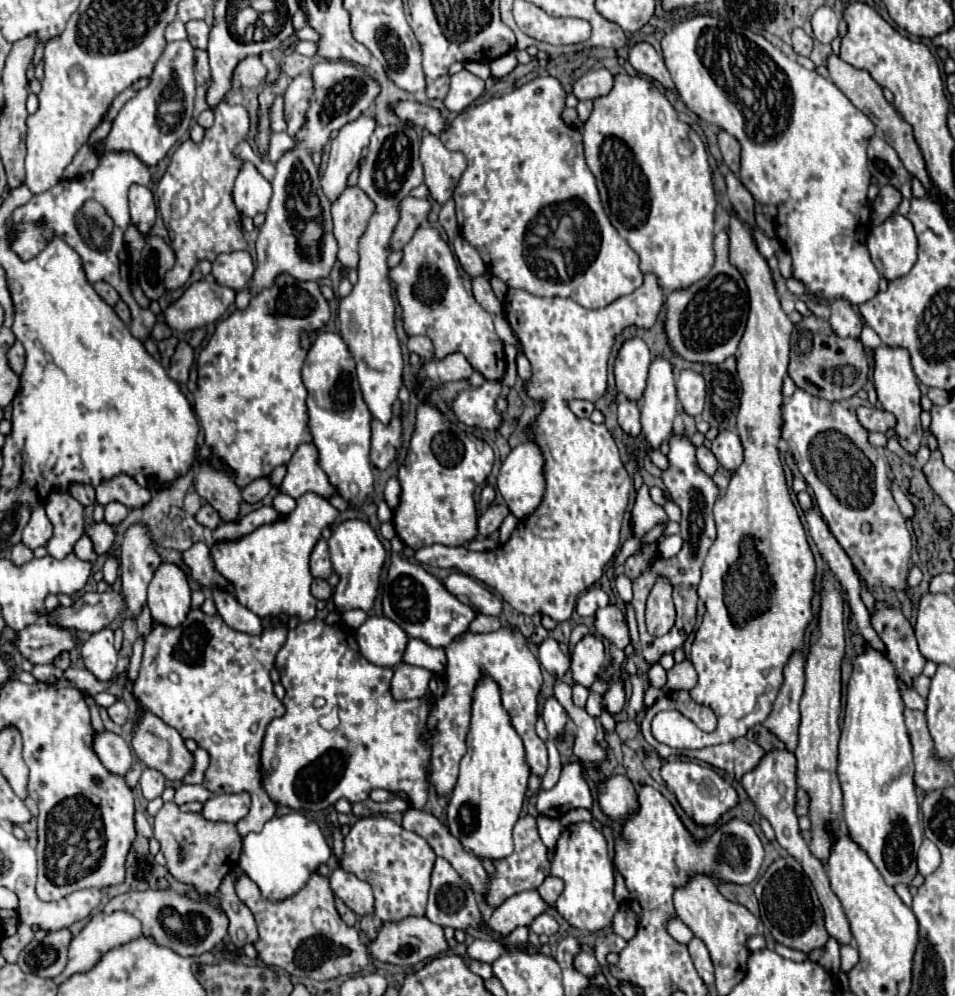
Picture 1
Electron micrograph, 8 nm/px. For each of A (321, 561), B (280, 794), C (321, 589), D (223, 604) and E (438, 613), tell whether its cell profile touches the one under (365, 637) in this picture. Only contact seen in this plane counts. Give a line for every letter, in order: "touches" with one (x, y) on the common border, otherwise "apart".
A: apart
B: touches (365, 657)
C: apart
D: apart
E: touches (397, 624)

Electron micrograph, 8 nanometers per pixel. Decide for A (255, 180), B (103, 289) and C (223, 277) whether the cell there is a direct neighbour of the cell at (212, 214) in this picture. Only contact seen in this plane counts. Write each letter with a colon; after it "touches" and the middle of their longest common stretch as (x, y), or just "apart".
A: touches (232, 191)
B: apart
C: touches (227, 253)

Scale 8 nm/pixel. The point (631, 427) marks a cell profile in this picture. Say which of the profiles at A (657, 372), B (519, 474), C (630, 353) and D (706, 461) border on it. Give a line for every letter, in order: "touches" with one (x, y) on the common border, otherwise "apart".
A: touches (639, 417)
B: apart
C: touches (628, 397)
D: apart

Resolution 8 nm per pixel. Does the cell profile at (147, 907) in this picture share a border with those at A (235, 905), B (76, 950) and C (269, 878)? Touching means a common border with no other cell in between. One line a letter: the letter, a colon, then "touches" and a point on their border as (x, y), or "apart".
A: touches (227, 918)
B: touches (128, 913)
C: apart

